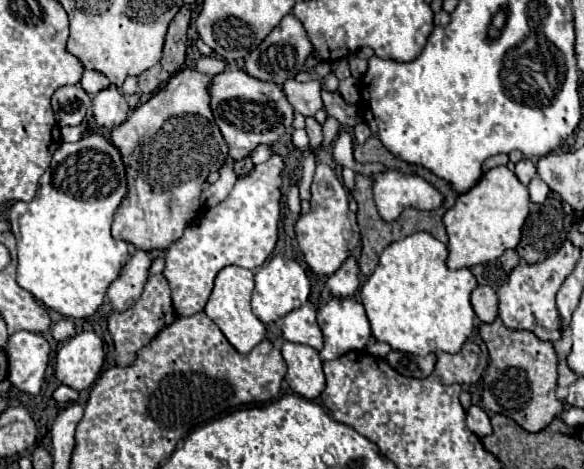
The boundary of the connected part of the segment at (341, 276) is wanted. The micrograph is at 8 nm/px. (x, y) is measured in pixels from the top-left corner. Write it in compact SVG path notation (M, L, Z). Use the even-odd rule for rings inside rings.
M349 256L341 268L329 276L327 288L333 296L353 296L359 288L359 264L355 256Z

